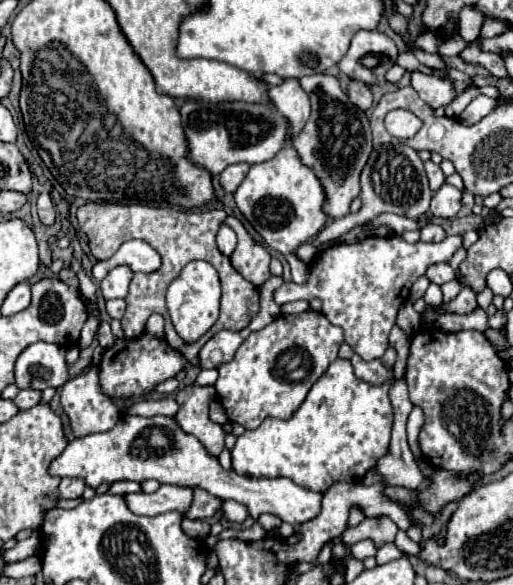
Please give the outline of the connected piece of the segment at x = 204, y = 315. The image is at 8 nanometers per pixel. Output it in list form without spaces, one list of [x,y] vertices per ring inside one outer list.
[[[190,262],[188,266],[184,266],[180,274],[182,276],[178,276],[168,288],[172,294],[186,294],[186,296],[172,296],[172,298],[186,298],[186,328],[180,324],[180,328],[176,326],[176,330],[182,332],[180,336],[186,342],[196,342],[216,322],[220,310],[220,280],[216,276],[216,268],[212,268],[212,264],[208,262]]]

